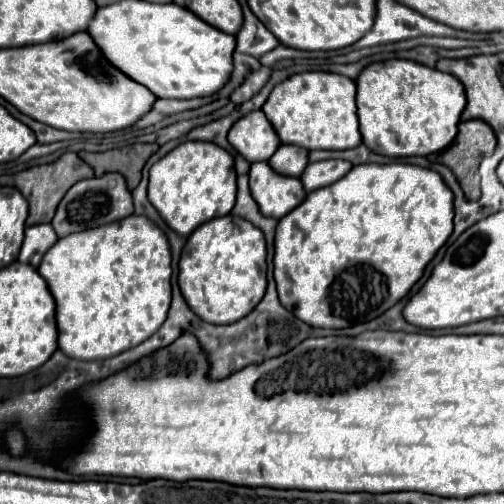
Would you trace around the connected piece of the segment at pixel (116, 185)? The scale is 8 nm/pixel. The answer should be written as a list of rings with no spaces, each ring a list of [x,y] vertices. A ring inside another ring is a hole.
[[[111,172],[99,178],[87,178],[87,180],[79,180],[77,184],[73,184],[63,196],[63,200],[59,202],[51,226],[55,228],[57,236],[63,238],[73,232],[83,232],[89,228],[97,228],[109,222],[123,220],[131,214],[133,214],[133,200],[131,200],[131,192],[125,186],[125,178],[117,172]]]

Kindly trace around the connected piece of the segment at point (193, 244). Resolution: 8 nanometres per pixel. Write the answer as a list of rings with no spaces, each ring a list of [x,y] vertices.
[[[235,216],[215,218],[199,226],[189,238],[179,260],[179,288],[189,308],[205,322],[231,324],[247,316],[263,298],[267,288],[263,232],[251,222]]]

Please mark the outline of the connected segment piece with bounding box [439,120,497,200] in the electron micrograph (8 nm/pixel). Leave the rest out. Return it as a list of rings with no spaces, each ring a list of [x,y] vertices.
[[[467,120],[459,122],[453,144],[441,152],[439,162],[453,170],[467,200],[477,200],[481,196],[477,166],[483,154],[493,154],[495,146],[497,140],[491,126],[481,120]]]

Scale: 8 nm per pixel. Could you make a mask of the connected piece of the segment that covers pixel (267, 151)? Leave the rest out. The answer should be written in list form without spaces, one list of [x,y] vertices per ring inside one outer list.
[[[261,110],[249,112],[247,116],[239,118],[229,130],[227,138],[229,144],[247,162],[269,160],[279,146],[279,138],[275,136],[275,130],[271,128],[269,120],[263,116]]]

